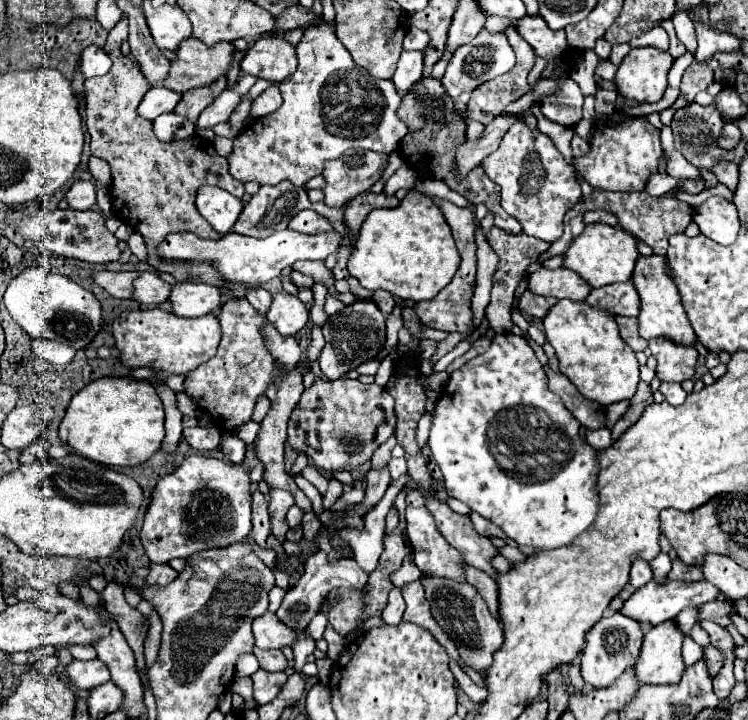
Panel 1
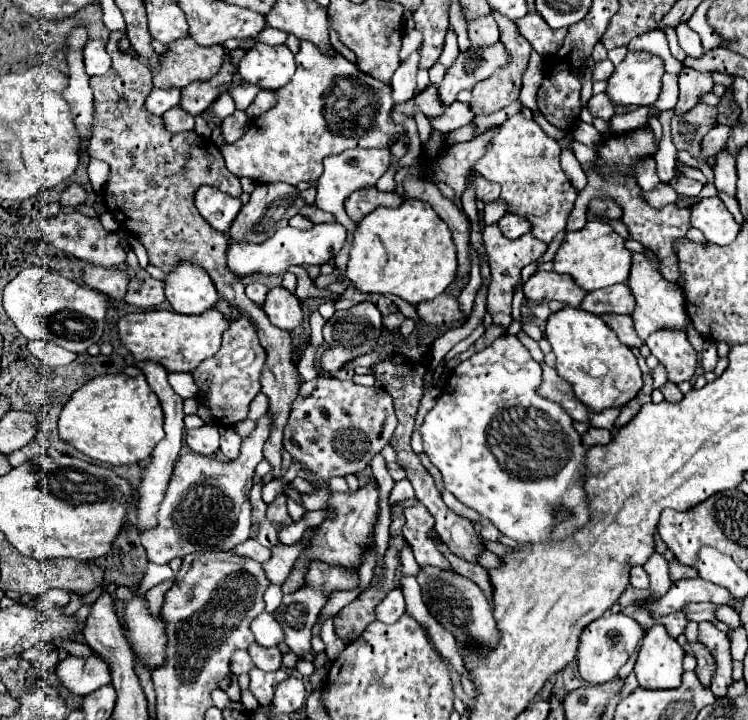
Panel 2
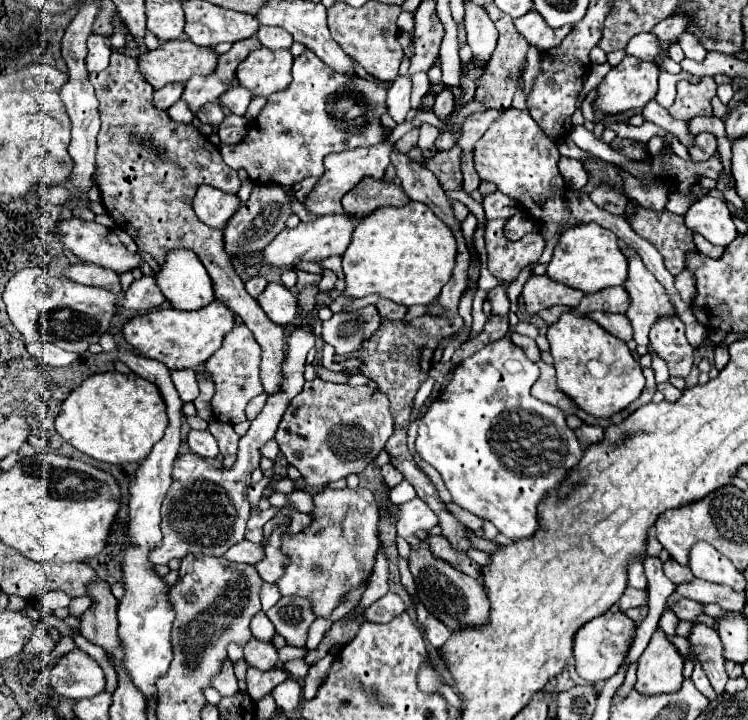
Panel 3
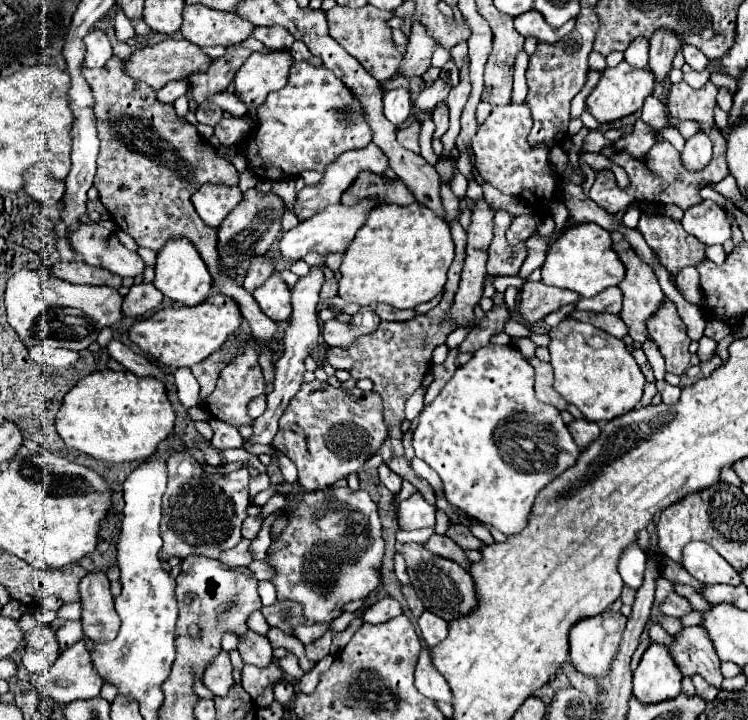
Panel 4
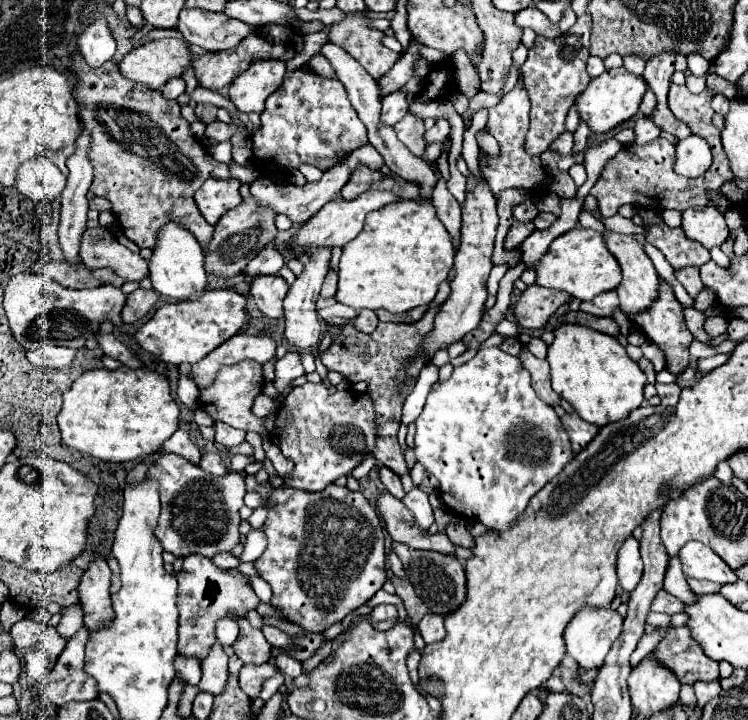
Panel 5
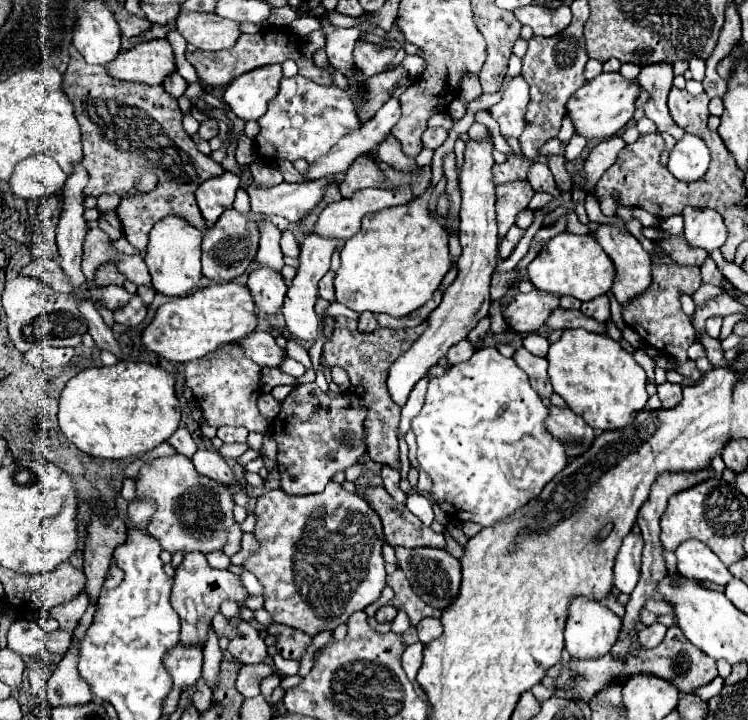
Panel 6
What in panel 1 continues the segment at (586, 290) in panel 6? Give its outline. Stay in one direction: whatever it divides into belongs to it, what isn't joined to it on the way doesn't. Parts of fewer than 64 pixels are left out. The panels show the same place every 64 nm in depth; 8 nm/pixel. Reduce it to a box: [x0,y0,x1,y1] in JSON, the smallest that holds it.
[562,224,640,288]

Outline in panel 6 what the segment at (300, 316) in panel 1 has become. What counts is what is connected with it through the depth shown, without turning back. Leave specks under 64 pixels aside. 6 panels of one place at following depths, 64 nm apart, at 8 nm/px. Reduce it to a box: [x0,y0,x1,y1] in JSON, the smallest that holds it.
[248,266,288,314]

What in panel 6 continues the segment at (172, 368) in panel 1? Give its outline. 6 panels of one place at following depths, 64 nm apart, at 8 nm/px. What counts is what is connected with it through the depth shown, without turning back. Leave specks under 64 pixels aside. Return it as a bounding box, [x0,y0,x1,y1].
[142,282,256,362]

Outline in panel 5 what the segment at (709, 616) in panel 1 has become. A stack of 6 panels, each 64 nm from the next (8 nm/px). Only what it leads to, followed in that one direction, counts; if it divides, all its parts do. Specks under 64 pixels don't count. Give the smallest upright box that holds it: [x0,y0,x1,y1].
[652,590,684,614]

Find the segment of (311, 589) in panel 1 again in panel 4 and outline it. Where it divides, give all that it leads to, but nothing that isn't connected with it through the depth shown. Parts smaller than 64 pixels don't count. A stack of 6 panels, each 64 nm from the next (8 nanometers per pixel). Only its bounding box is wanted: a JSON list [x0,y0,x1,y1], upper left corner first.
[262,602,306,636]

